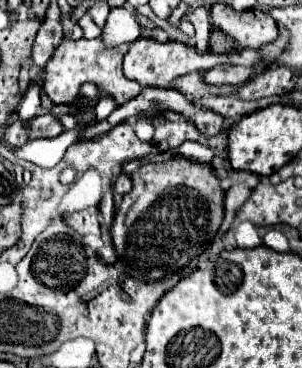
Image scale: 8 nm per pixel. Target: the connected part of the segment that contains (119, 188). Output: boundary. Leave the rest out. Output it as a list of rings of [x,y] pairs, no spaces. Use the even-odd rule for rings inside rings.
[[[119,174],[117,178],[115,178],[115,184],[113,184],[113,192],[115,194],[127,194],[131,190],[131,178],[127,176],[127,174]]]

